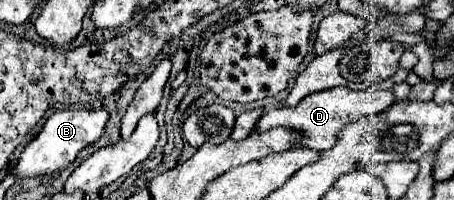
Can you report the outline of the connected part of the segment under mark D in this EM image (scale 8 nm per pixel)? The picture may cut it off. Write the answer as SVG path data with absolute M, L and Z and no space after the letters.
M333 87L333 89L325 89L321 93L313 93L305 99L301 99L297 107L277 107L275 111L265 113L259 119L257 129L263 131L263 129L273 129L273 127L295 127L303 133L301 147L307 147L313 151L323 151L323 149L331 149L331 145L335 145L339 127L343 127L343 123L349 123L351 119L359 119L363 115L373 115L373 113L385 111L393 103L395 103L393 91L381 91L377 87L365 87L359 91L349 89L349 87Z

